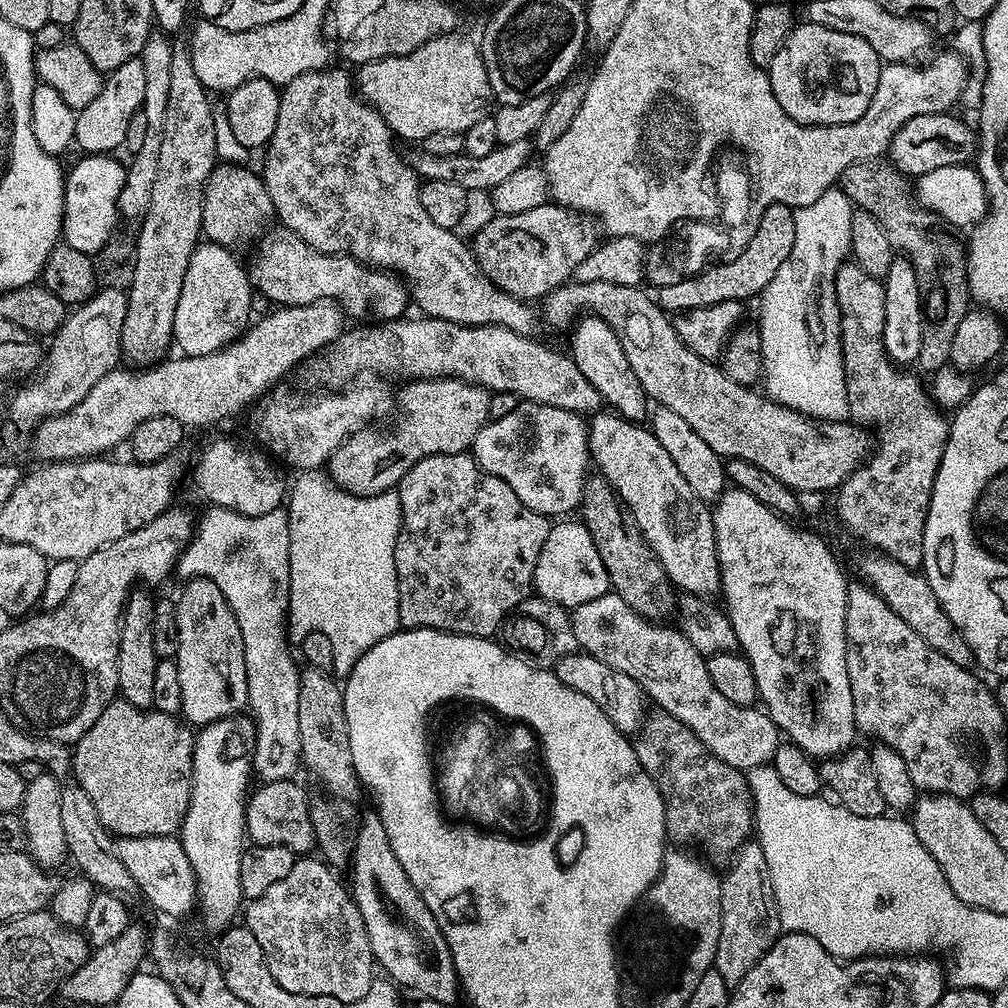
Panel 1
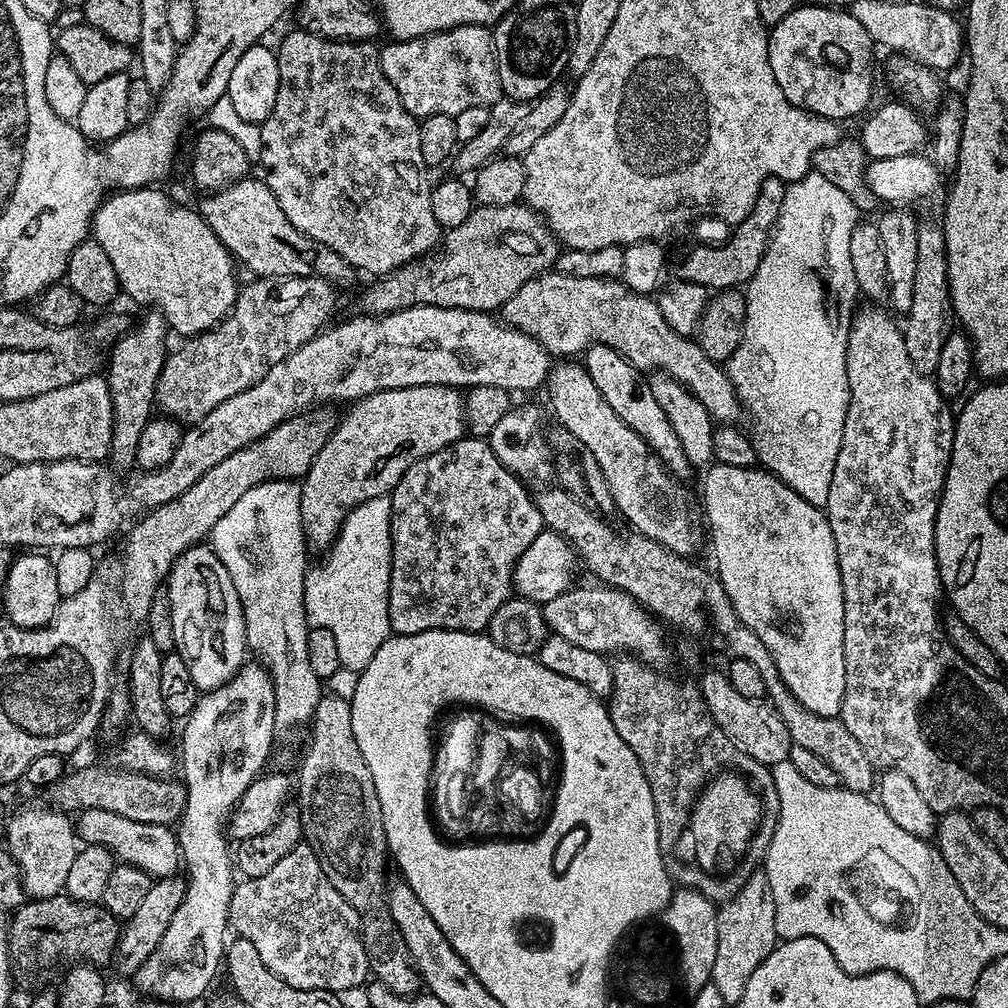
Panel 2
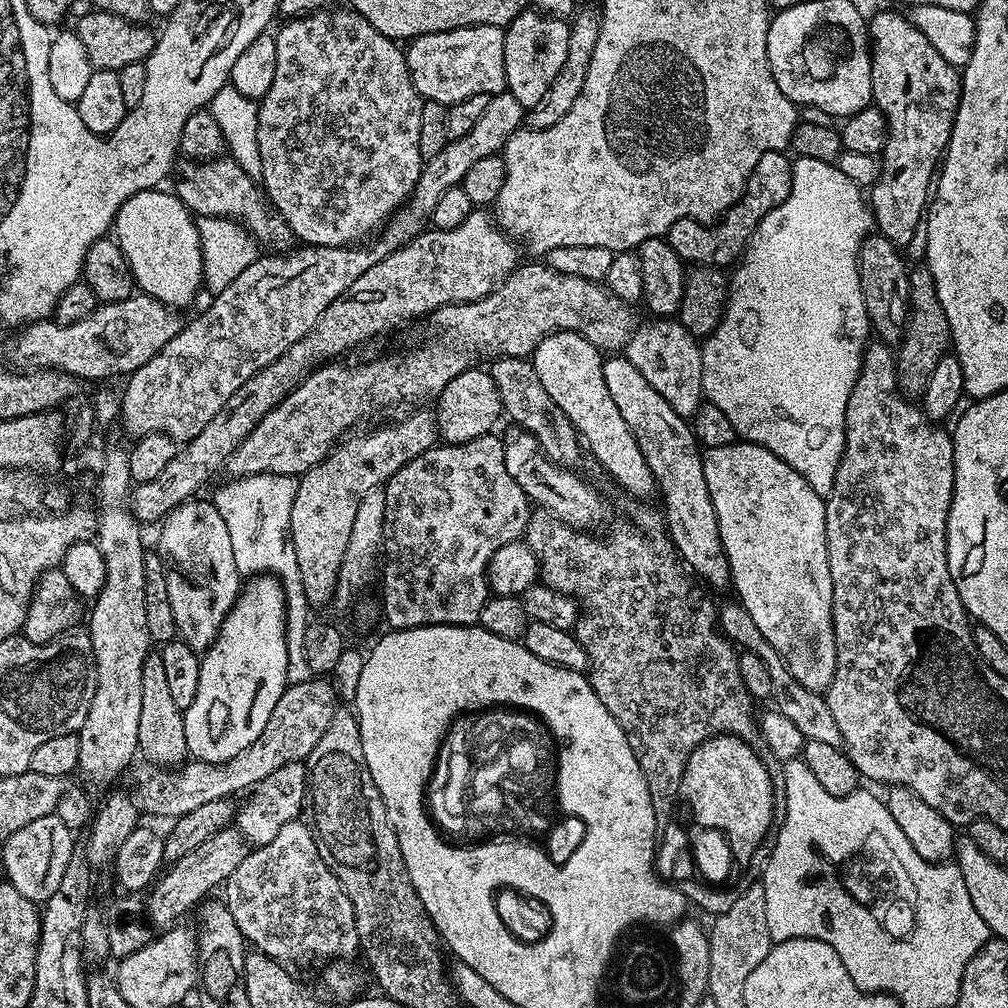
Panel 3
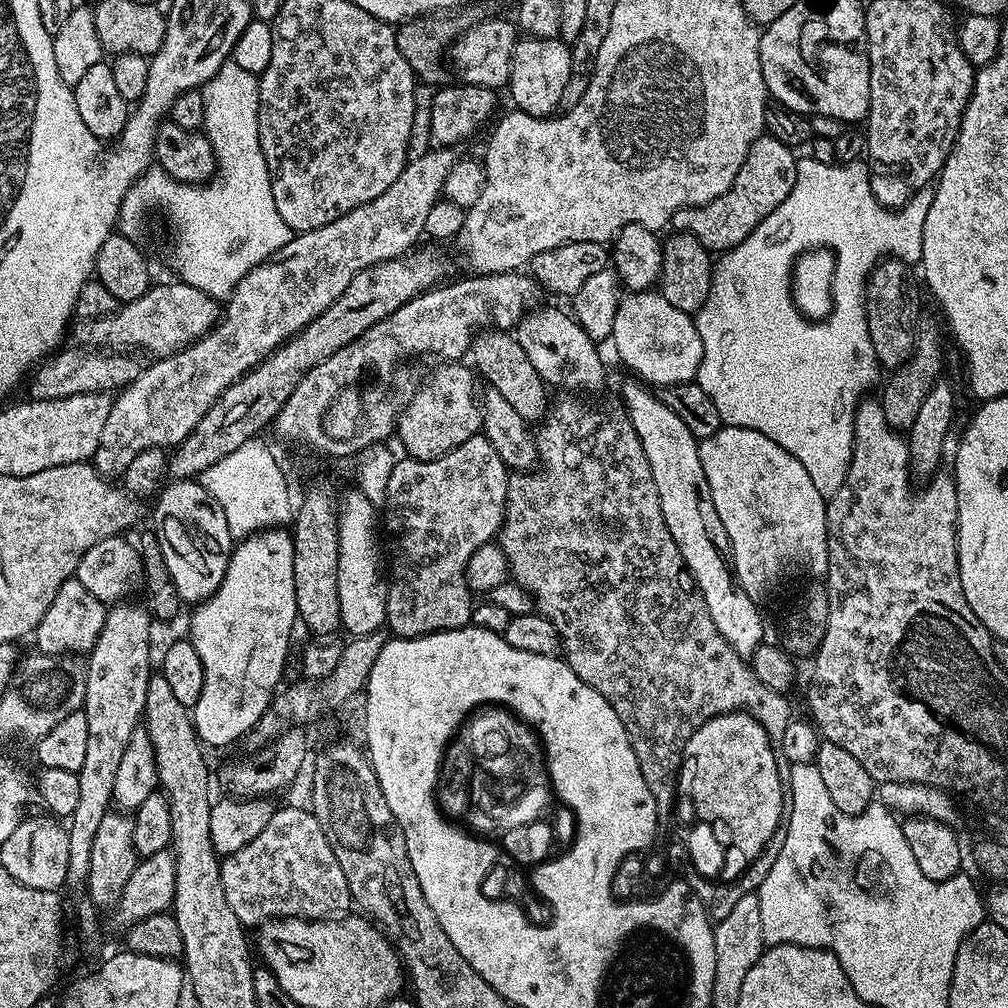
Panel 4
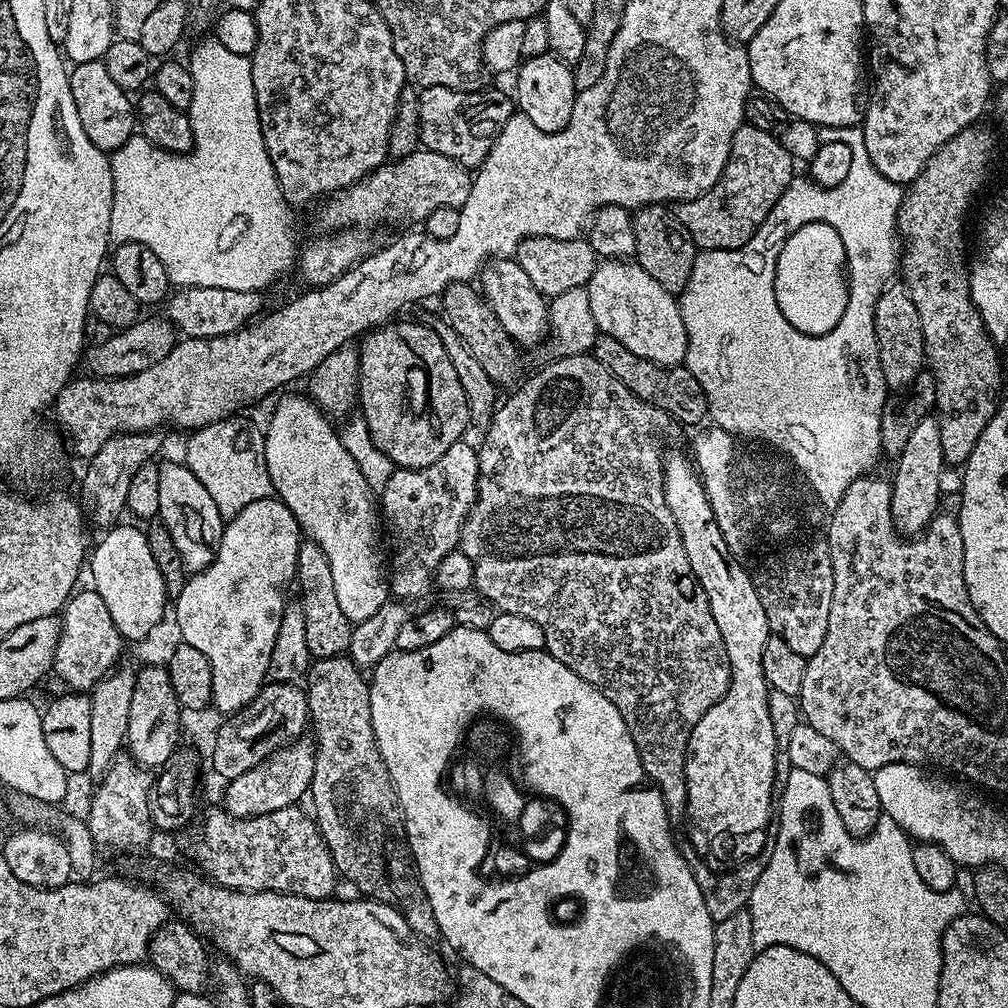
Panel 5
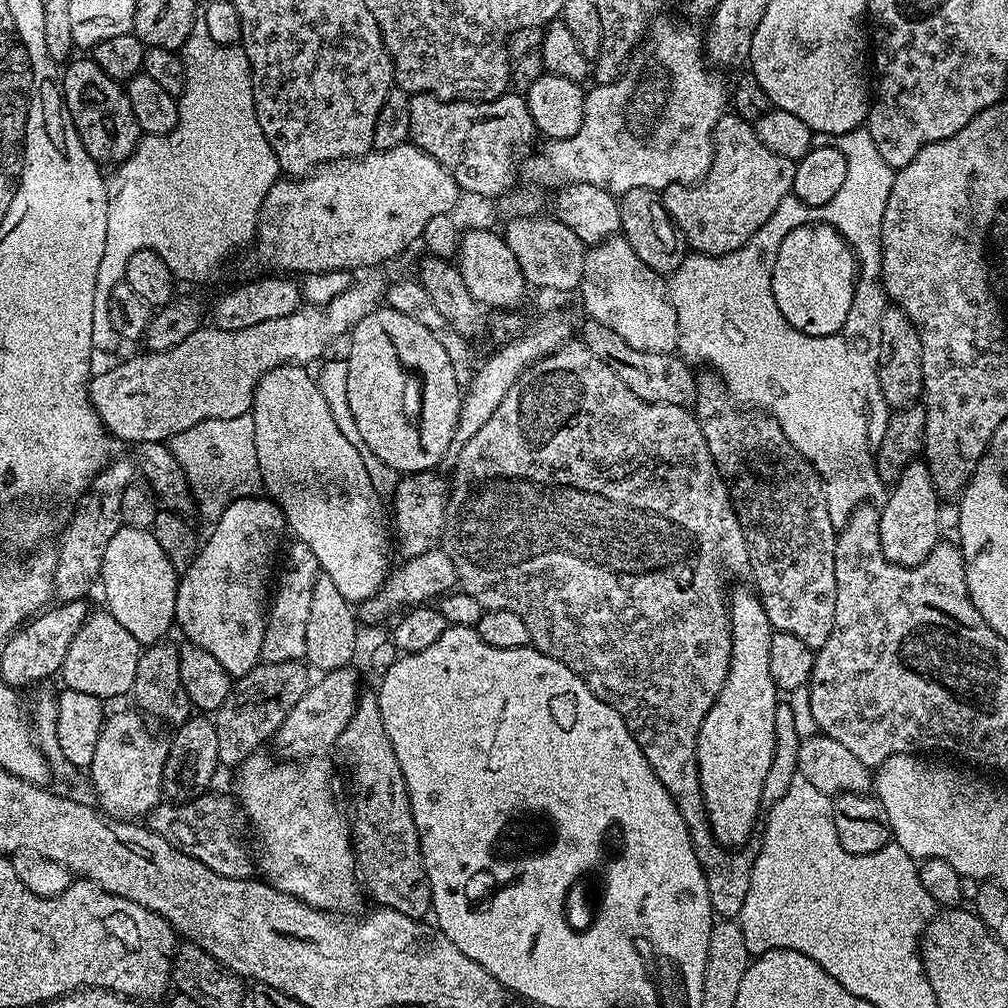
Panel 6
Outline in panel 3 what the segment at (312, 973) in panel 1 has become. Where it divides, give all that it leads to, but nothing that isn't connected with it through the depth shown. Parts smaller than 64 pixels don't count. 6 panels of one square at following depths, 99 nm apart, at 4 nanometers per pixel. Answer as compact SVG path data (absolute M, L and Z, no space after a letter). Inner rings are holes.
M303 819L286 822L286 826L282 826L282 830L278 830L278 834L270 843L261 848L252 848L248 856L242 858L242 863L239 864L238 870L234 870L234 874L230 874L230 878L223 885L222 896L227 903L230 914L234 914L234 922L238 926L238 930L242 930L245 941L255 951L265 952L272 960L279 960L281 962L293 960L296 964L304 964L307 960L325 959L324 961L332 962L337 958L352 958L348 956L357 955L360 939L358 938L356 923L354 922L354 906L350 902L350 898L342 890L338 878L334 878L330 866L326 866L326 862L322 862L322 854L316 845L316 834Z

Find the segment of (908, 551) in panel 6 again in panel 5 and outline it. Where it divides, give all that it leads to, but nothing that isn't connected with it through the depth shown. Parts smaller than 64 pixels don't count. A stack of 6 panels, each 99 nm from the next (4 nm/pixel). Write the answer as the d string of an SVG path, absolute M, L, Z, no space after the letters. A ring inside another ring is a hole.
M935 415L922 418L918 426L914 426L910 438L906 441L906 450L895 457L896 473L890 476L892 485L892 525L897 532L912 538L928 527L932 517L937 515L940 504L940 479L944 476L946 465L942 454L942 432Z

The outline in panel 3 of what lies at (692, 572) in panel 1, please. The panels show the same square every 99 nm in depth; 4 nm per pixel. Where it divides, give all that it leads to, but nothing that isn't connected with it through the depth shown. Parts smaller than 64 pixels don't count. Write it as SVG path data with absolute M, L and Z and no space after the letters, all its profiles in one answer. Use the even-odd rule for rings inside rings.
M551 332L530 353L534 370L542 381L546 394L558 402L558 406L570 418L580 433L581 441L592 451L592 456L625 488L636 496L648 496L657 491L656 479L642 458L642 450L634 438L632 428L626 426L626 418L618 414L610 390L606 390L606 378L602 378L604 360L601 349L594 347L586 338L573 332Z

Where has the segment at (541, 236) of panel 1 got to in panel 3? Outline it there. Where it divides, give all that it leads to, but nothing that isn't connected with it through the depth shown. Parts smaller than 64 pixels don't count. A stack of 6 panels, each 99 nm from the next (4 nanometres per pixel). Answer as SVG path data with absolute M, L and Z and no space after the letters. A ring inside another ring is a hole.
M472 211L466 222L454 226L454 230L432 228L419 232L408 244L382 258L382 262L374 262L366 274L354 278L353 284L326 306L316 325L304 337L294 342L282 358L254 373L208 423L206 430L176 451L158 478L133 487L130 507L141 525L155 525L182 502L193 499L199 493L196 491L219 468L221 471L227 465L230 454L238 450L250 430L279 406L309 372L341 357L338 355L355 344L382 335L391 324L400 324L415 316L424 318L447 304L465 304L493 292L521 263L522 257L517 241L484 212L487 211Z

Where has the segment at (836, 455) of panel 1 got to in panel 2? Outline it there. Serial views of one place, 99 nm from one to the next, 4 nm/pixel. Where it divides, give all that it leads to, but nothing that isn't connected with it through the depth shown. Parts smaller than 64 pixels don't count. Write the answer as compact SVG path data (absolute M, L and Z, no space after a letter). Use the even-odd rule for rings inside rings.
M555 270L542 272L504 304L502 320L537 340L556 358L576 358L594 344L605 344L636 368L656 368L652 370L671 376L692 392L713 421L721 425L731 425L742 416L740 400L725 369L711 360L695 339L680 336L669 326L651 295L630 290L619 279L574 278Z

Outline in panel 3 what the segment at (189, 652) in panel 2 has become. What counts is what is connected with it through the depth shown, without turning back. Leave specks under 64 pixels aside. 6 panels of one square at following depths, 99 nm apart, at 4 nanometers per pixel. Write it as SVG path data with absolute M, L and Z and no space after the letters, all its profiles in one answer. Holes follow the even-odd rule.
M200 499L182 502L164 517L159 525L158 551L171 569L166 574L166 586L176 631L195 652L203 654L216 640L226 614L240 595L242 574L234 562L234 546L230 546L230 530L226 530L222 514L211 499Z

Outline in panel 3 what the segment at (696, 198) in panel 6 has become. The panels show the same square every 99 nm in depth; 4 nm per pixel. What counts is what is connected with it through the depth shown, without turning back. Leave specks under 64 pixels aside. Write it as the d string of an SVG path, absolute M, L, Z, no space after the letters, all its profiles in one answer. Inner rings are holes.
M767 152L758 158L758 166L748 179L748 185L734 206L730 206L715 222L682 218L670 226L666 234L668 245L680 255L681 260L692 266L735 265L744 255L744 249L754 230L790 194L792 185L792 160L784 152Z

